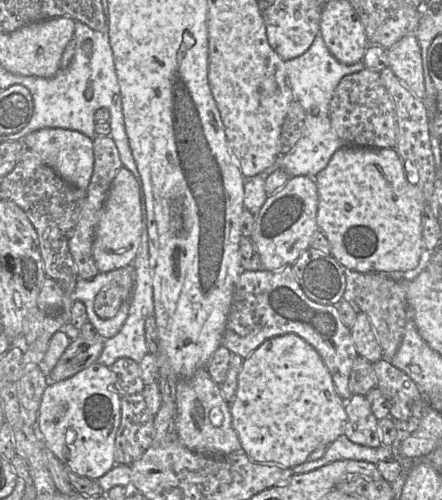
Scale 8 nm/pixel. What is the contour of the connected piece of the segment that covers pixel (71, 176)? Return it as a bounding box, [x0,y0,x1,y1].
[22,128,94,190]

